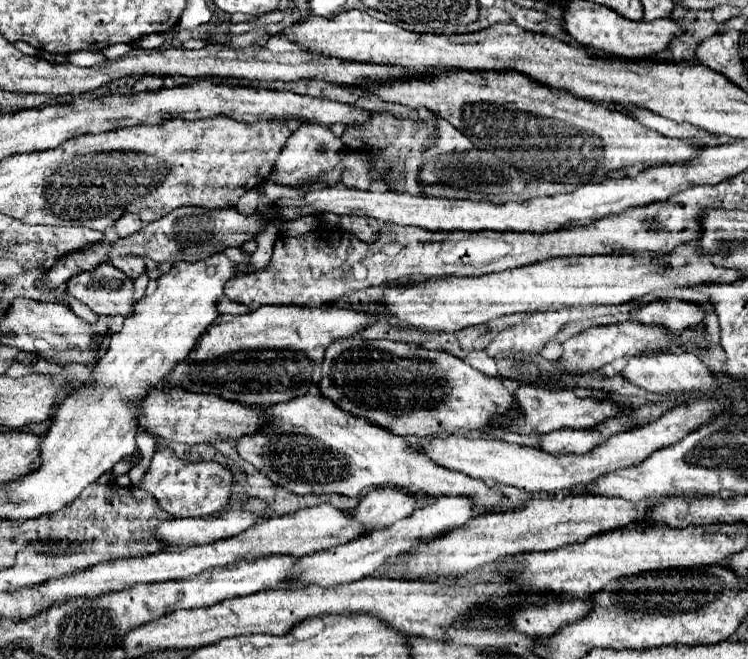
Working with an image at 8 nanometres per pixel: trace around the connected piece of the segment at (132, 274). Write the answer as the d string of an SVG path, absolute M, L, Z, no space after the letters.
M116 257L116 259L112 259L112 265L118 267L132 281L136 281L140 275L146 273L144 259L140 259L140 257Z

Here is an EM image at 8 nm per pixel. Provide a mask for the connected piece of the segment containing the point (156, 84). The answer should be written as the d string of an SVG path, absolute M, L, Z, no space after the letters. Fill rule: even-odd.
M146 75L146 77L140 77L134 87L132 87L132 93L142 93L142 91L158 91L164 87L164 77L154 77L154 75Z

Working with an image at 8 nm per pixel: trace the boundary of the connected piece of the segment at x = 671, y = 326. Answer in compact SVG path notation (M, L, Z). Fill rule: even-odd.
M670 299L670 301L652 301L648 305L634 307L630 319L648 323L648 325L662 325L670 333L682 333L684 329L696 327L704 323L706 309L702 305Z

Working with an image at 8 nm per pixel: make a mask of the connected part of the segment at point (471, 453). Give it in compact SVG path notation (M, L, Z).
M728 397L696 399L694 403L678 405L648 425L634 427L634 429L612 435L610 439L602 441L602 445L596 445L592 451L584 455L554 457L534 447L524 447L524 445L506 443L498 439L466 439L466 437L456 437L456 435L450 435L446 439L424 441L422 445L416 445L416 449L426 453L436 465L444 465L446 469L466 473L468 477L474 477L474 479L482 479L482 481L492 479L498 485L514 485L528 493L570 491L576 485L594 483L598 477L604 477L606 473L614 473L616 469L626 469L626 467L634 467L642 463L654 451L678 443L688 433L712 421L718 413L722 413L726 405L728 405Z

